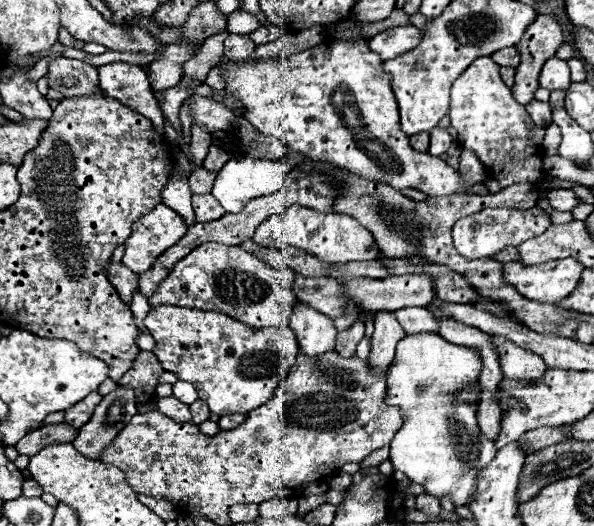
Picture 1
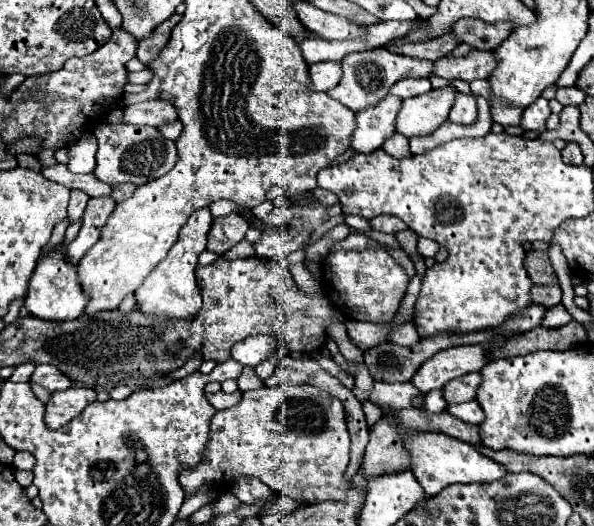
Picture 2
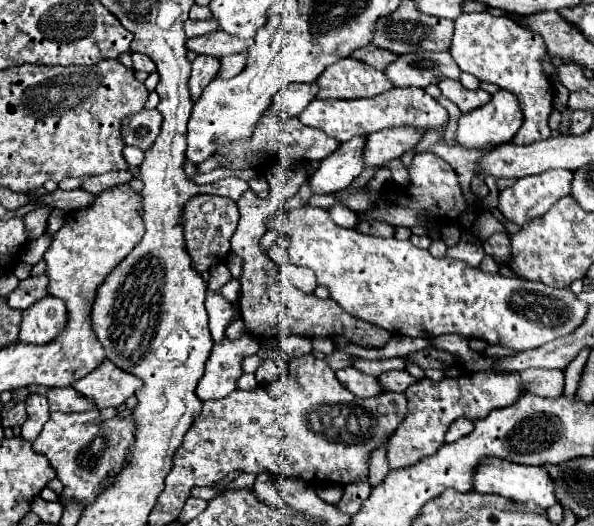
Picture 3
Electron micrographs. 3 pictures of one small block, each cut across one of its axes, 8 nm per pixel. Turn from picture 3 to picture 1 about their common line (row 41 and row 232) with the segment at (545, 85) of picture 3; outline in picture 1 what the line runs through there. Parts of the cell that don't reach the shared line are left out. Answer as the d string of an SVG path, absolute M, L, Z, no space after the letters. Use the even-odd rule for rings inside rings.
M486 208L468 218L458 220L452 230L452 240L454 240L458 254L462 254L468 260L478 260L478 258L490 258L492 254L496 254L498 250L506 246L516 246L524 240L540 236L550 224L552 222L542 208L530 208L530 210Z

